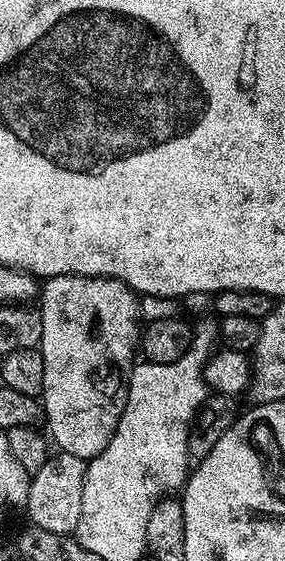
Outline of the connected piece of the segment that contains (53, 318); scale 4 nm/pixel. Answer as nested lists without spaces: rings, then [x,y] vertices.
[[[59,274],[42,283],[42,302],[41,340],[37,348],[45,360],[41,405],[48,426],[46,429],[50,441],[62,453],[90,460],[99,455],[109,440],[113,440],[121,412],[125,412],[131,367],[136,361],[137,347],[141,342],[140,299],[135,291],[116,278]]]

